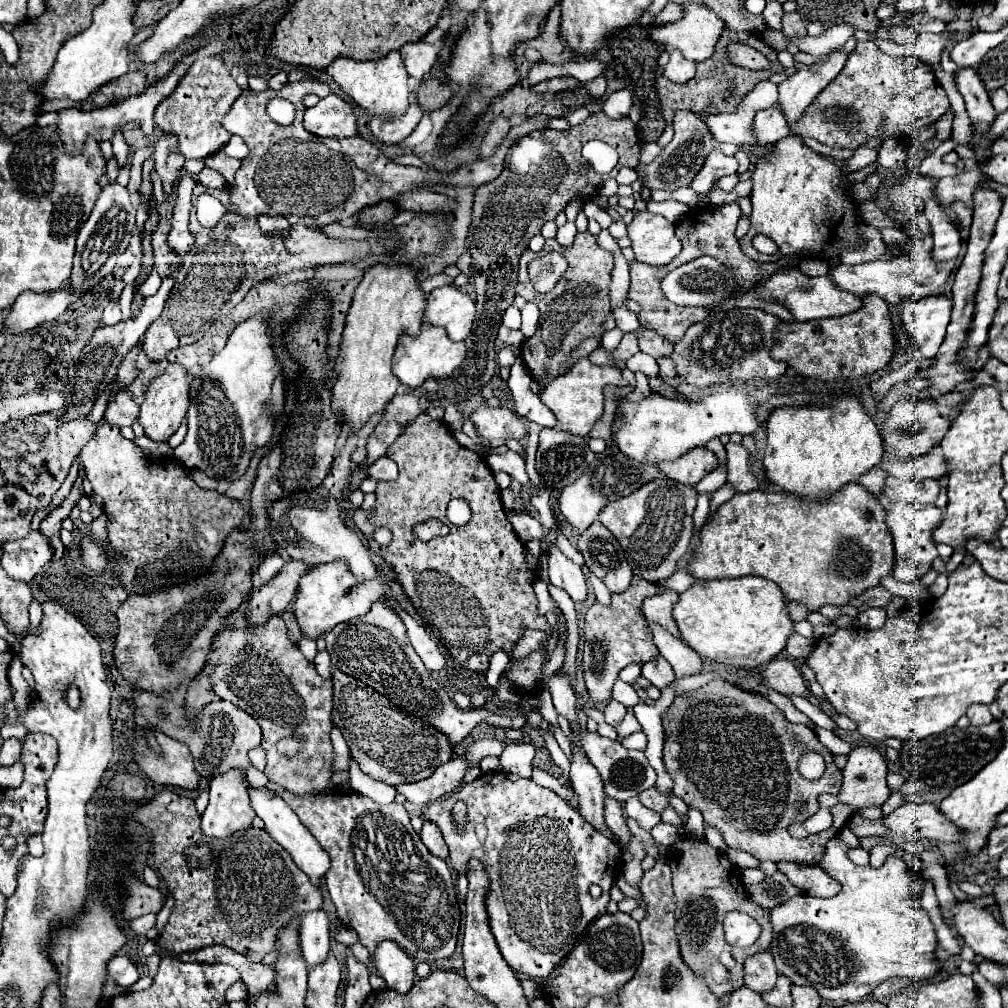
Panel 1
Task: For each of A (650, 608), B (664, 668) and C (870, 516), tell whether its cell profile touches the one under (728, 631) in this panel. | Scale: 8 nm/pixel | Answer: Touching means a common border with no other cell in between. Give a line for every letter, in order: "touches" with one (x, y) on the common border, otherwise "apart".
A: touches (675, 619)
B: apart
C: touches (750, 575)

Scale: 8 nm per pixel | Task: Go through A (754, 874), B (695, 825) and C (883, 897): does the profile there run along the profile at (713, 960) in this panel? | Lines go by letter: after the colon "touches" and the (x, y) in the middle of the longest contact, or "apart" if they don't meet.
A: touches (741, 880)
B: touches (694, 836)
C: touches (771, 929)

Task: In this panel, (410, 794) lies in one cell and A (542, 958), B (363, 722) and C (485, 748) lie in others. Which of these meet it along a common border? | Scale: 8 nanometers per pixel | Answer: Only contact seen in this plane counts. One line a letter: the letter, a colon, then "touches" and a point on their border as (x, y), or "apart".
A: touches (445, 795)
B: touches (426, 777)
C: touches (466, 762)

